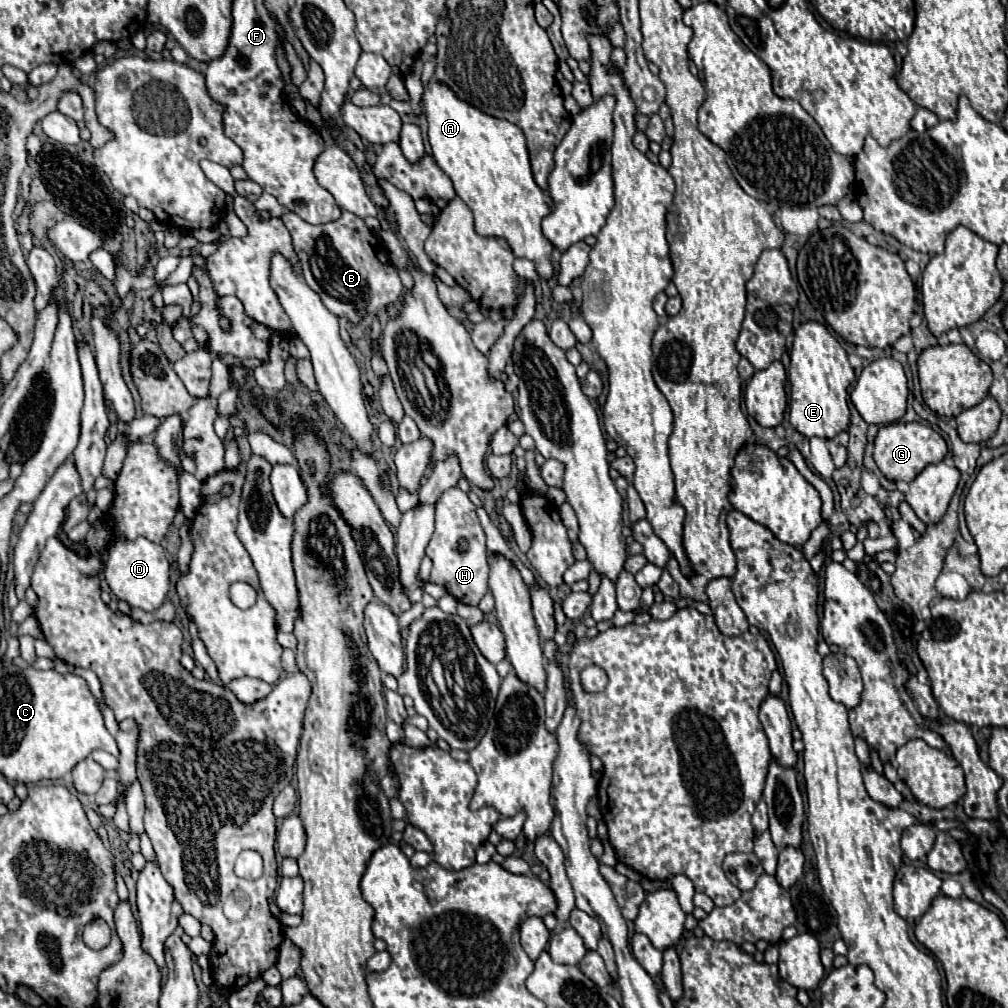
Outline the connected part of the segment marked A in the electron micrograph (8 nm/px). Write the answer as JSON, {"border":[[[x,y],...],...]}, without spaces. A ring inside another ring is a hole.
{"border":[[[435,80],[425,90],[421,102],[429,120],[427,134],[429,134],[429,144],[437,160],[437,166],[451,178],[457,196],[471,208],[475,216],[475,232],[485,238],[491,238],[491,236],[503,238],[517,258],[531,260],[535,264],[537,274],[543,280],[549,280],[555,272],[551,262],[551,254],[555,248],[553,244],[549,244],[549,240],[545,240],[541,232],[541,220],[549,214],[549,204],[553,204],[553,200],[549,200],[549,194],[545,194],[533,180],[529,150],[527,150],[521,128],[517,128],[507,120],[487,116],[481,110],[469,106],[467,102],[461,102],[447,86]]]}

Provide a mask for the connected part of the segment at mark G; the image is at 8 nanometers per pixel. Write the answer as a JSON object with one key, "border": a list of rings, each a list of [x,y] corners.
{"border":[[[895,422],[879,428],[879,434],[875,438],[875,450],[873,458],[881,470],[881,474],[891,482],[911,482],[915,476],[919,476],[929,464],[937,464],[947,456],[948,448],[941,434],[931,430],[925,424],[919,422]]]}

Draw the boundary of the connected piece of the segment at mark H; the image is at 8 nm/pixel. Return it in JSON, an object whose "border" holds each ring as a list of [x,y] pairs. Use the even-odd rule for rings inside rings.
{"border":[[[449,488],[441,494],[441,498],[435,504],[435,532],[431,536],[431,542],[427,544],[425,554],[433,560],[431,568],[431,582],[441,584],[447,588],[447,592],[463,604],[477,606],[479,600],[487,592],[487,578],[489,578],[489,562],[487,562],[487,550],[485,550],[485,532],[477,520],[475,506],[467,498],[467,494],[459,488]],[[467,540],[467,550],[459,550],[459,542]]]}

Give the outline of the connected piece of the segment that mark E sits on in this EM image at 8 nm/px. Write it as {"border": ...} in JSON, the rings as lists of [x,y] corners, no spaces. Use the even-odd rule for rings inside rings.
{"border":[[[805,322],[795,330],[791,348],[791,426],[805,438],[835,438],[851,424],[847,406],[847,390],[855,374],[847,360],[847,352],[819,322]]]}

